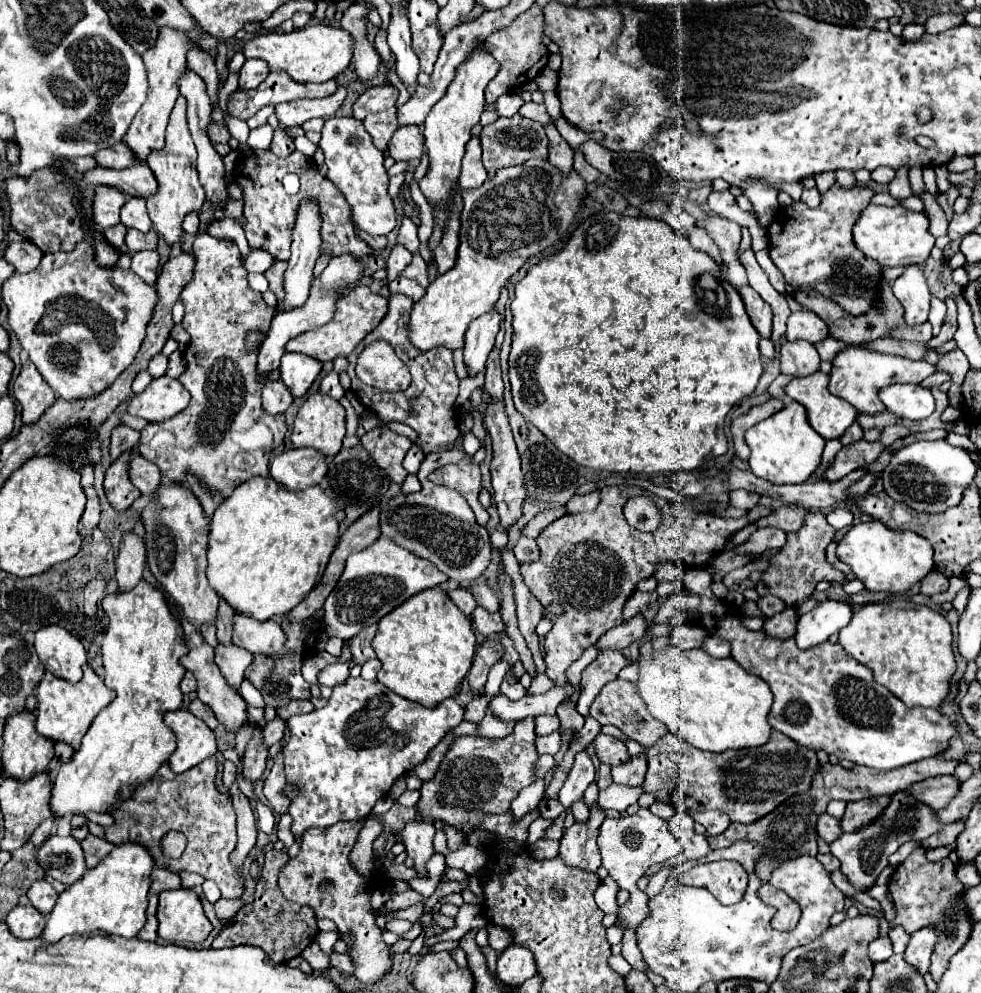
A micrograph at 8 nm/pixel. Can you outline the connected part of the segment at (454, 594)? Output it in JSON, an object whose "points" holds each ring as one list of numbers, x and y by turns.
{"points":[[456,587,452,591,448,591,448,597,452,599,452,603,464,613,464,615,470,615,474,609,476,609,476,601,472,599,472,595,468,595,468,591]]}

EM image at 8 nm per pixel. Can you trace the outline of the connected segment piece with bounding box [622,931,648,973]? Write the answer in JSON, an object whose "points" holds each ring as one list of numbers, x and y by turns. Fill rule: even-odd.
{"points":[[624,931,624,937,622,937,622,955,630,963,632,969,644,971,644,973,648,971,648,967,646,967,646,963,642,959,642,953,640,953,640,949,636,945,636,933,634,931]]}

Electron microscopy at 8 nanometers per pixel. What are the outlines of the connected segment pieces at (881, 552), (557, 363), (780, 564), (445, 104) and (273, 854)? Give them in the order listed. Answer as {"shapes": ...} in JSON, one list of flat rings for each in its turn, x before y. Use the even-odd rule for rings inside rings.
{"shapes":[[[876,519,852,525,838,543,838,559,852,567,856,579,860,579,868,591,904,595,916,581,924,579,934,569,932,555,932,545,922,535,914,531,894,531]],[[600,211,600,213,594,213,592,217,584,219,578,229,570,235,568,243,558,249,556,253,552,253,550,257,544,257,540,259,536,265,532,265,526,273,526,277,522,281,516,283,516,297,510,305,510,311,514,315,514,321,512,321,512,351,510,351,510,385,512,385,512,395,514,395,514,407,518,409,518,413,530,421,534,427,538,427,564,455,568,455,570,459,574,459,578,465,584,465,584,467,590,467,590,469,596,469,596,471,614,471,614,473,680,473,680,471,694,471,698,469,708,457,710,453,716,453,722,455,726,453,726,435,724,435,724,419,728,415,728,411,734,407,734,403,738,403,740,399,748,397,764,367,762,367,762,361,760,361,760,349,758,349,758,341,760,341,760,335,758,331,754,329,754,325,750,323,750,317,744,309,744,301,740,297,740,293,726,281,724,277,724,271,720,269,720,265,704,251,696,251,690,243,688,243,688,237,682,235,682,233,676,233,672,231,664,221,660,219,650,219,650,217,628,217,628,215,620,215,620,213,614,213,614,211]],[[808,511,802,527,796,533,788,533,786,545,782,545,780,551,768,559,768,569,762,573,760,581,756,583,758,595,764,595,764,593,776,595,788,607,800,605,804,599,808,599,814,593,816,583,824,579,824,575,822,575,824,569,834,569,826,561,826,547,834,539,834,533,836,533,836,529,826,523,824,513],[774,569,784,569,784,571,780,575,774,575]],[[480,43,478,47,472,49,468,59,456,67,456,75,452,83,446,89,446,95,436,103,430,113,426,115,424,121,424,139,428,147,428,157,430,157,430,171,428,175,420,181,420,189,426,195,430,205,450,203,450,193,452,185,456,183,456,175,460,173,460,163,464,157,464,147,470,141,470,129,480,121,480,113,484,111,484,89,490,83,492,77,496,77,500,65,496,59,484,49]],[[272,849,264,855,264,865,260,869,260,877,258,877,256,891,254,891,254,903,244,905,236,913,234,923,222,929,222,933,212,943,214,949,236,947,236,945,254,945,254,947,260,947,274,963,284,963,284,961,300,955,304,951,304,947,316,939,318,927,316,927,314,911,306,905,288,901,278,887,278,873,286,861,288,861,286,851]]]}

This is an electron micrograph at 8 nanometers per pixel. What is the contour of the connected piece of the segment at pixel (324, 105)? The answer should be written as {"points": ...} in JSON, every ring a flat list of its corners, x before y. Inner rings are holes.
{"points":[[338,86,334,95,324,97,324,99,298,99,292,103,278,103,276,109,276,117,280,123,288,125,288,127,300,127,304,121,312,119,312,117,332,117,336,113,336,109,342,105,346,97,346,89]]}

